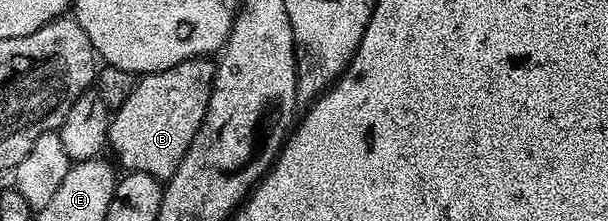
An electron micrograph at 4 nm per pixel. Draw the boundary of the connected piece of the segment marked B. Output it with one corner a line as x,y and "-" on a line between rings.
190,58
162,72
145,74
135,82
132,94
113,112
107,137
109,148
113,149
125,170
150,174
161,181
170,179
206,117
215,68
215,62
209,58

